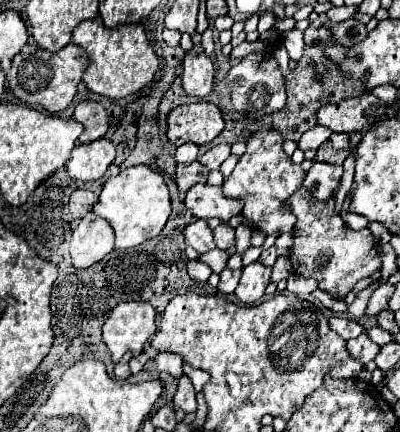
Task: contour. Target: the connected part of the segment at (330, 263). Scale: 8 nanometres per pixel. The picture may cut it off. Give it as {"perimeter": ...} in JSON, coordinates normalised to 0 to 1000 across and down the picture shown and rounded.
{"perimeter":[[[750,433],[725,461],[715,461],[720,484],[740,498],[740,521],[730,530],[735,567],[725,576],[730,623],[755,641],[785,641],[805,674],[820,674],[845,688],[865,688],[890,650],[930,641],[950,627],[950,572],[930,535],[885,535],[875,530],[850,493],[840,488],[840,456],[830,451],[815,465],[790,461],[765,433]]]}

